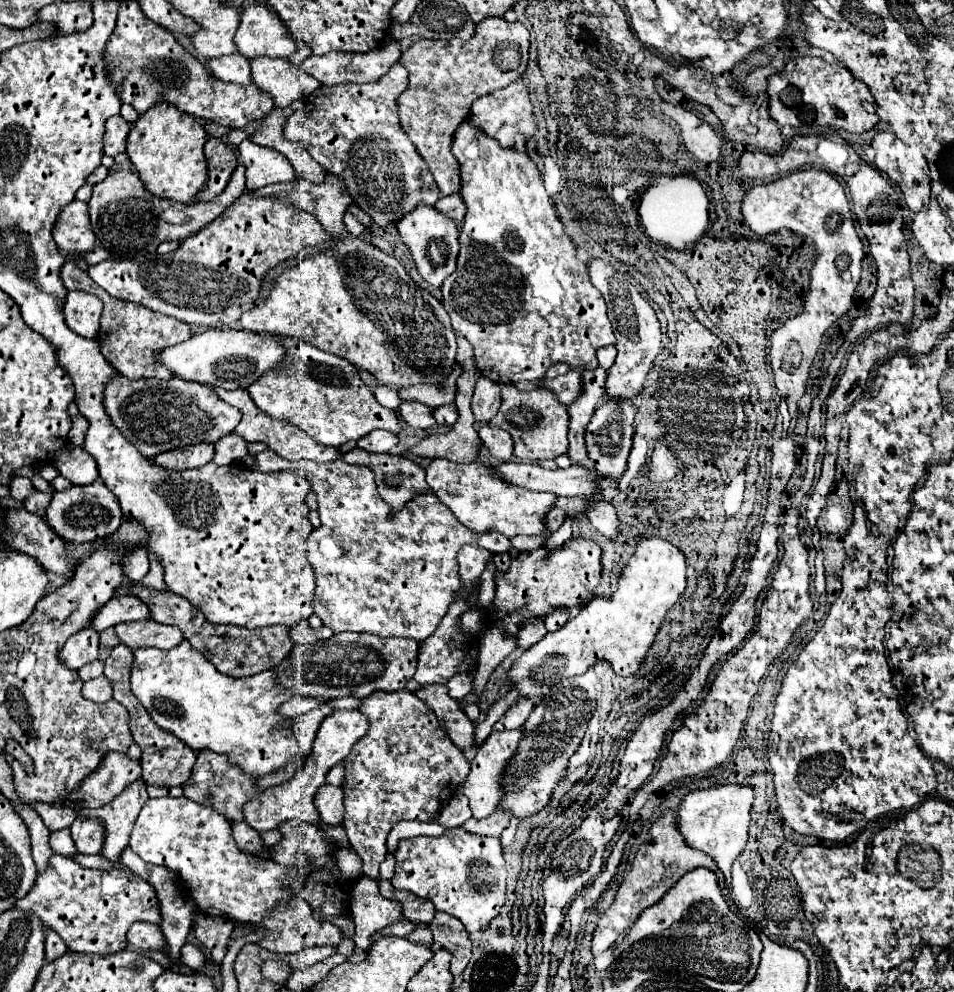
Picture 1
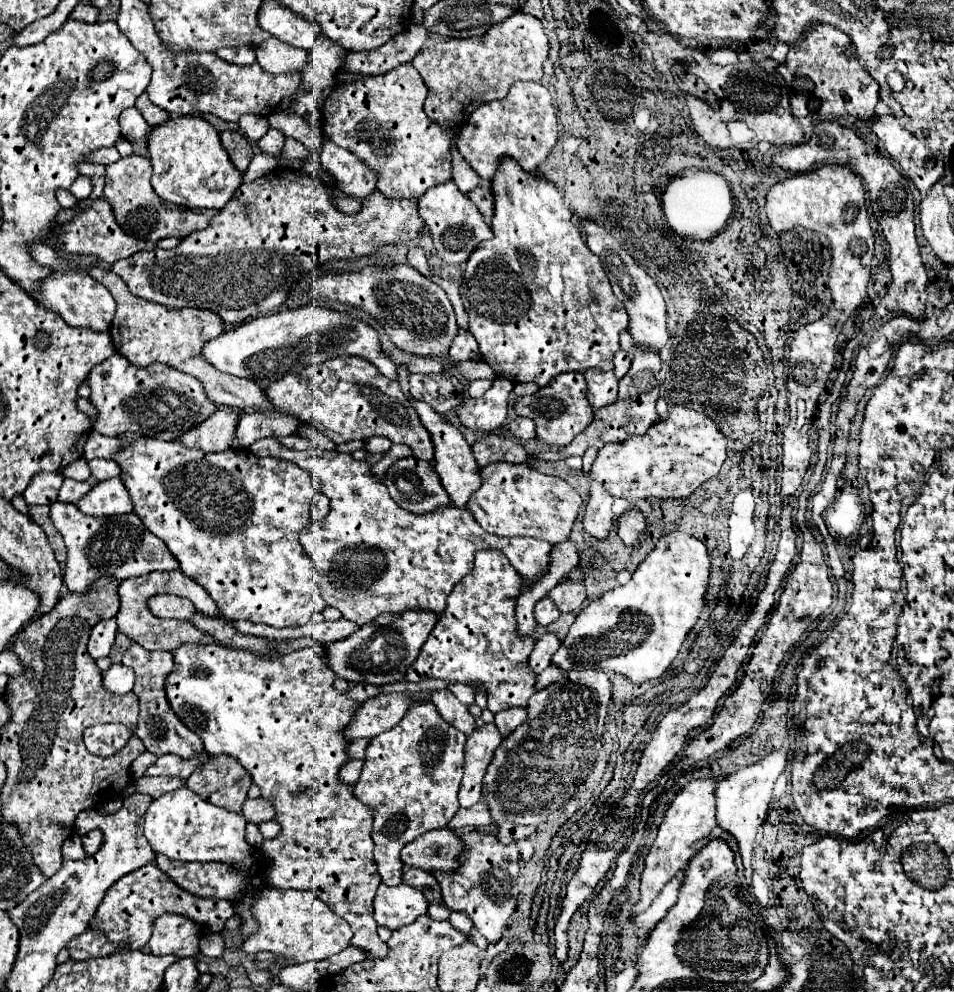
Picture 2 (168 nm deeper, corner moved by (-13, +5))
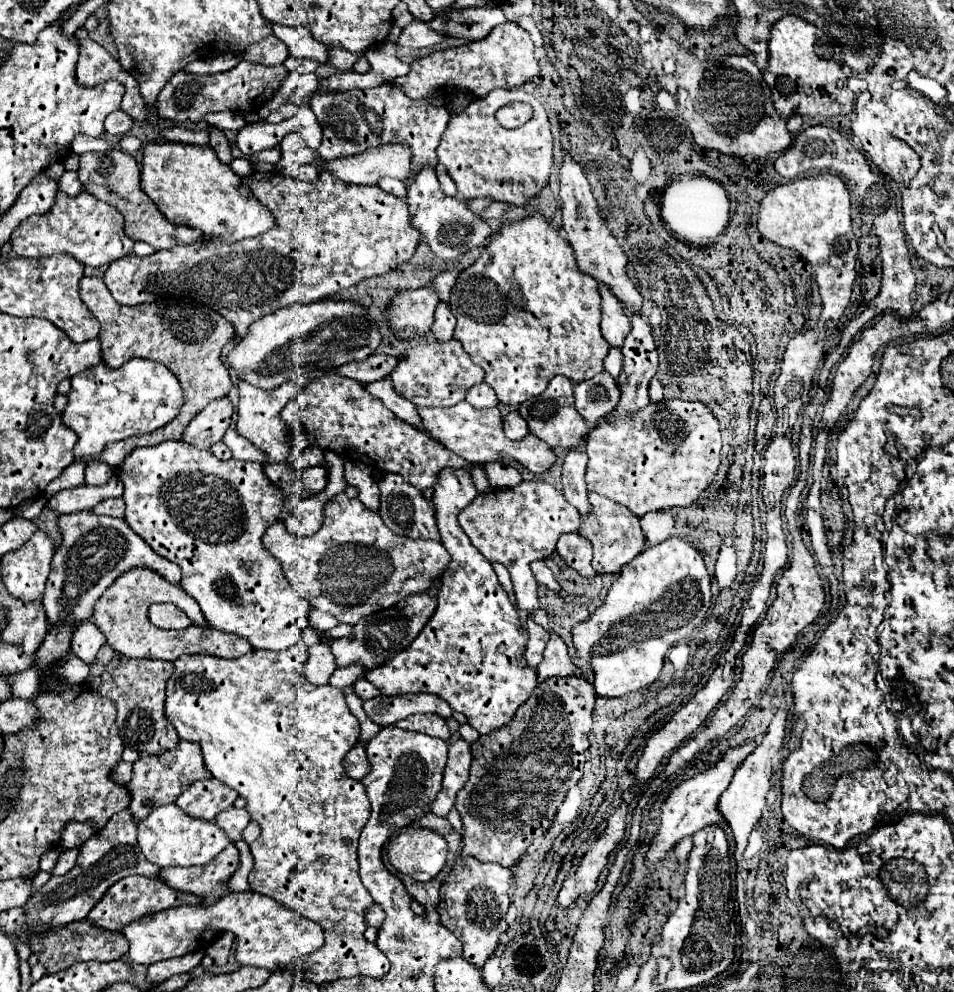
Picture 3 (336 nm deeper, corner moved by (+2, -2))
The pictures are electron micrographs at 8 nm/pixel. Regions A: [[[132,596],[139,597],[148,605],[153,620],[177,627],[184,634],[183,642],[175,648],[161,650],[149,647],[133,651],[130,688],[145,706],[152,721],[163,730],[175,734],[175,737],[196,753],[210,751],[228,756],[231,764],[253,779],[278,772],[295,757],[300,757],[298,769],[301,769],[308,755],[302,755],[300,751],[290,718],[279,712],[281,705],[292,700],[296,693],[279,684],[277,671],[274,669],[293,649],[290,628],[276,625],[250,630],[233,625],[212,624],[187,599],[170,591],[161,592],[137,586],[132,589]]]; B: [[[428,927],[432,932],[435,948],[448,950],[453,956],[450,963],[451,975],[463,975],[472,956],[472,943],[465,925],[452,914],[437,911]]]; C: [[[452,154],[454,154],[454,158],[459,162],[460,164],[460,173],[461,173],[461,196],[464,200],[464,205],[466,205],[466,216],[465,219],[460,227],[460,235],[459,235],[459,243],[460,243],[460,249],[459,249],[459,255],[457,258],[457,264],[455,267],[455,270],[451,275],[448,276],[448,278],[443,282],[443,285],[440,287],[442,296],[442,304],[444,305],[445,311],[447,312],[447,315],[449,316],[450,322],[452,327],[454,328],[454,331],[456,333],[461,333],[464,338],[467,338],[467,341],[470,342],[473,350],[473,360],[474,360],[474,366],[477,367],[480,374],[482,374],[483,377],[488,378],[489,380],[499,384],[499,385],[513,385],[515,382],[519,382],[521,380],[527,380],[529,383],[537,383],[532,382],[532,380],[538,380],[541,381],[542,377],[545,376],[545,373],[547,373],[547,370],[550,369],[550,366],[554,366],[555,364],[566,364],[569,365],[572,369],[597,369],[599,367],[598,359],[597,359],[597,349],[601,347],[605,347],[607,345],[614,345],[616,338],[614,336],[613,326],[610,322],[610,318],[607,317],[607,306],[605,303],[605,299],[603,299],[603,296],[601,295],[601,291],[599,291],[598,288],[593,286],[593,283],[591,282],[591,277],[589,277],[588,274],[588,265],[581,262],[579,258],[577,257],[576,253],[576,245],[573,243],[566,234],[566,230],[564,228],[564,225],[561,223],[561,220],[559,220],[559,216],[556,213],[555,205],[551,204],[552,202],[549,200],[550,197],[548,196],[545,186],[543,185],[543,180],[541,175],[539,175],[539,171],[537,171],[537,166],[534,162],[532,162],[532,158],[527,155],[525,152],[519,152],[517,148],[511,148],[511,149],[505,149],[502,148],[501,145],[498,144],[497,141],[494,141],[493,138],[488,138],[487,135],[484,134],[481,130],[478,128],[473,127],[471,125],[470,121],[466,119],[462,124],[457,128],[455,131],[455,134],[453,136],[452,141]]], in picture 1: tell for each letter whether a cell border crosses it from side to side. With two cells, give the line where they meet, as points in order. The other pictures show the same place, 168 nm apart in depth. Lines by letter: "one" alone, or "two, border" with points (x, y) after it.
A: two, border (184, 639), (227, 675), (234, 677), (247, 676), (266, 669), (273, 669)
B: one
C: one

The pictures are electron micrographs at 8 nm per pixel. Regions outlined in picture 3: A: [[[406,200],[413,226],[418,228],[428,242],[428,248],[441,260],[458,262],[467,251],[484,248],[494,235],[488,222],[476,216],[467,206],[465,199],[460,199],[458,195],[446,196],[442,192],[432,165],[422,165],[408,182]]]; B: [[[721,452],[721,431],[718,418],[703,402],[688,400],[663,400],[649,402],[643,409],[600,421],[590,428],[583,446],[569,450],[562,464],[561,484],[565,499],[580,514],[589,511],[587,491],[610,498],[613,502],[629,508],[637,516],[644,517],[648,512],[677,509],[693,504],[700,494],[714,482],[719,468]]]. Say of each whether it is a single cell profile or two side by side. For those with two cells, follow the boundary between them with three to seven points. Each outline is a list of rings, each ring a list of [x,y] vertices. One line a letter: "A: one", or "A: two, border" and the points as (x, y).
A: one
B: two, border (582, 446), (587, 456), (587, 468), (583, 479), (588, 490)

